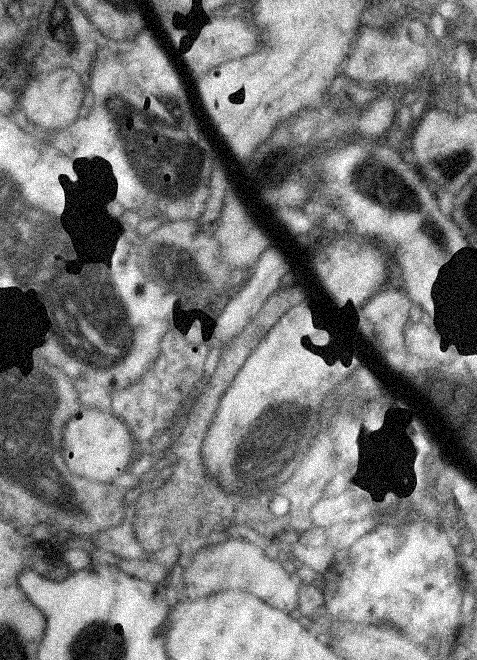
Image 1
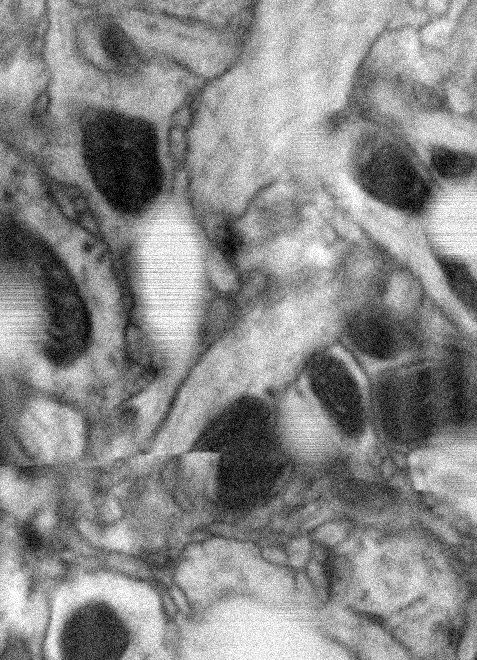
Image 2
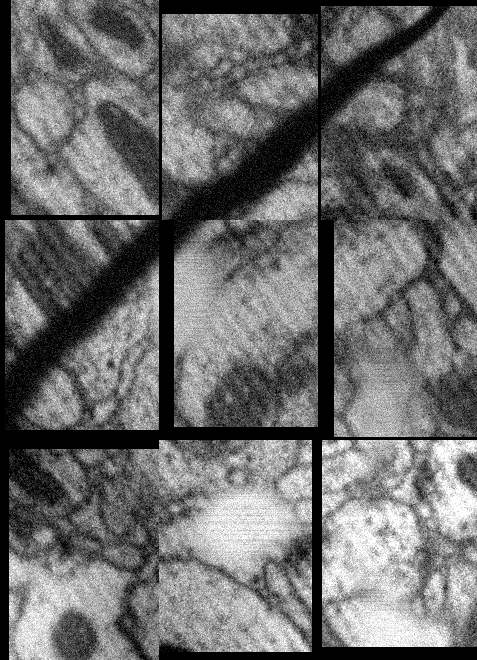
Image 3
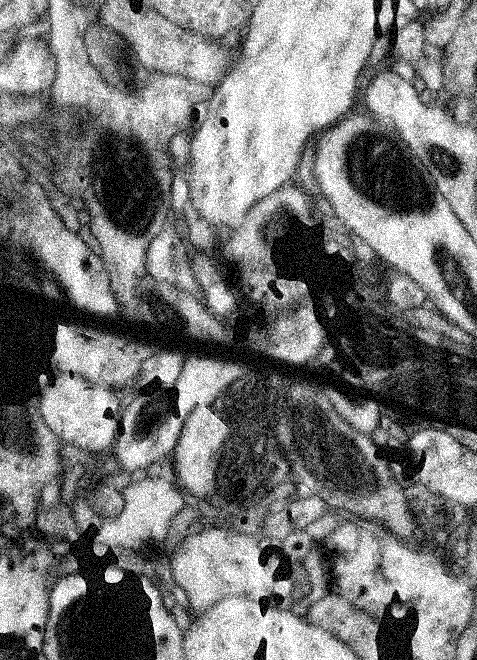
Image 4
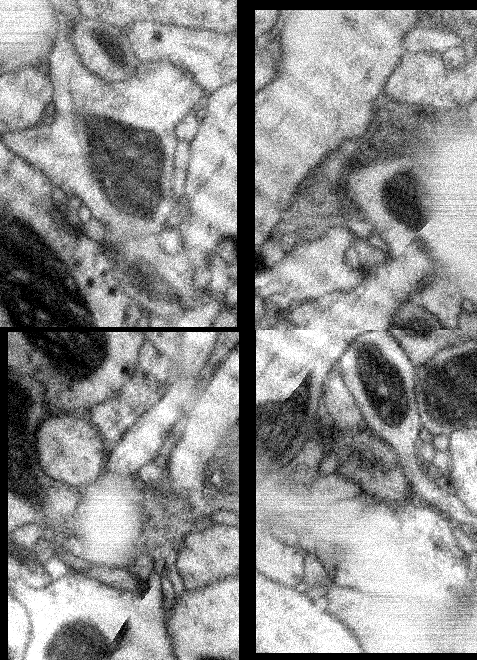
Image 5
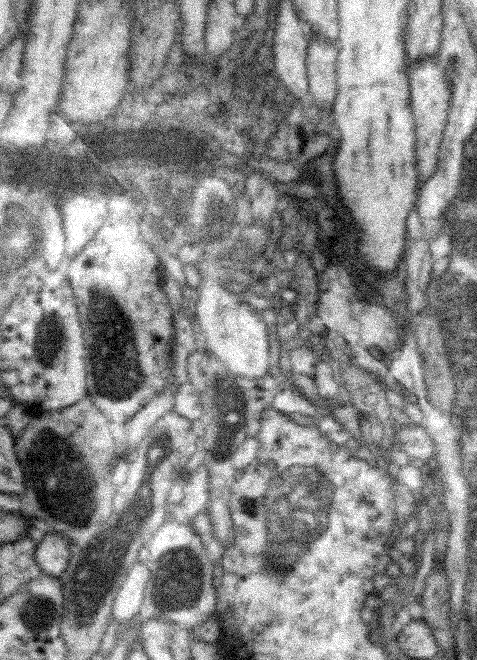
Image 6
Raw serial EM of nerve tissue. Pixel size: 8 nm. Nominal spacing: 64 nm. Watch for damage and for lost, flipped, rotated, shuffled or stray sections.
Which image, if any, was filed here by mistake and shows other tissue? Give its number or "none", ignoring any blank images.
6

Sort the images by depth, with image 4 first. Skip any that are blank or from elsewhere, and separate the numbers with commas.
4, 2, 5, 1, 3

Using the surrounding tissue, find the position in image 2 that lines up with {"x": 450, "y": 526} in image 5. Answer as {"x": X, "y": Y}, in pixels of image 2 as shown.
{"x": 441, "y": 547}

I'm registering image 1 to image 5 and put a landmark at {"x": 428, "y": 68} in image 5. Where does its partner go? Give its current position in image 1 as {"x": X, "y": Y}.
{"x": 396, "y": 41}

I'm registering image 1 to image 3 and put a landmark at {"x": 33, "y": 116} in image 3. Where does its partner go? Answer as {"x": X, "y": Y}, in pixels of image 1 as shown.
{"x": 39, "y": 116}

